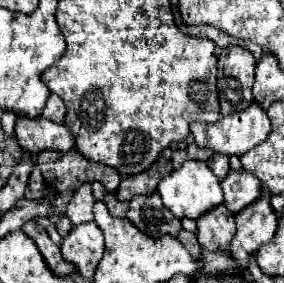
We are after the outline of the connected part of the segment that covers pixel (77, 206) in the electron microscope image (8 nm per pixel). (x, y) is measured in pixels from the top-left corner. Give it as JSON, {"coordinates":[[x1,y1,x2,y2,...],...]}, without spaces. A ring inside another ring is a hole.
{"coordinates":[[82,184,76,194,72,196,68,208,66,208,66,216,68,220,72,222,72,226,78,226,78,224,84,224,84,222,90,222,94,218,92,214,92,206,94,206,94,196,92,196,92,190,90,190,90,184]]}

